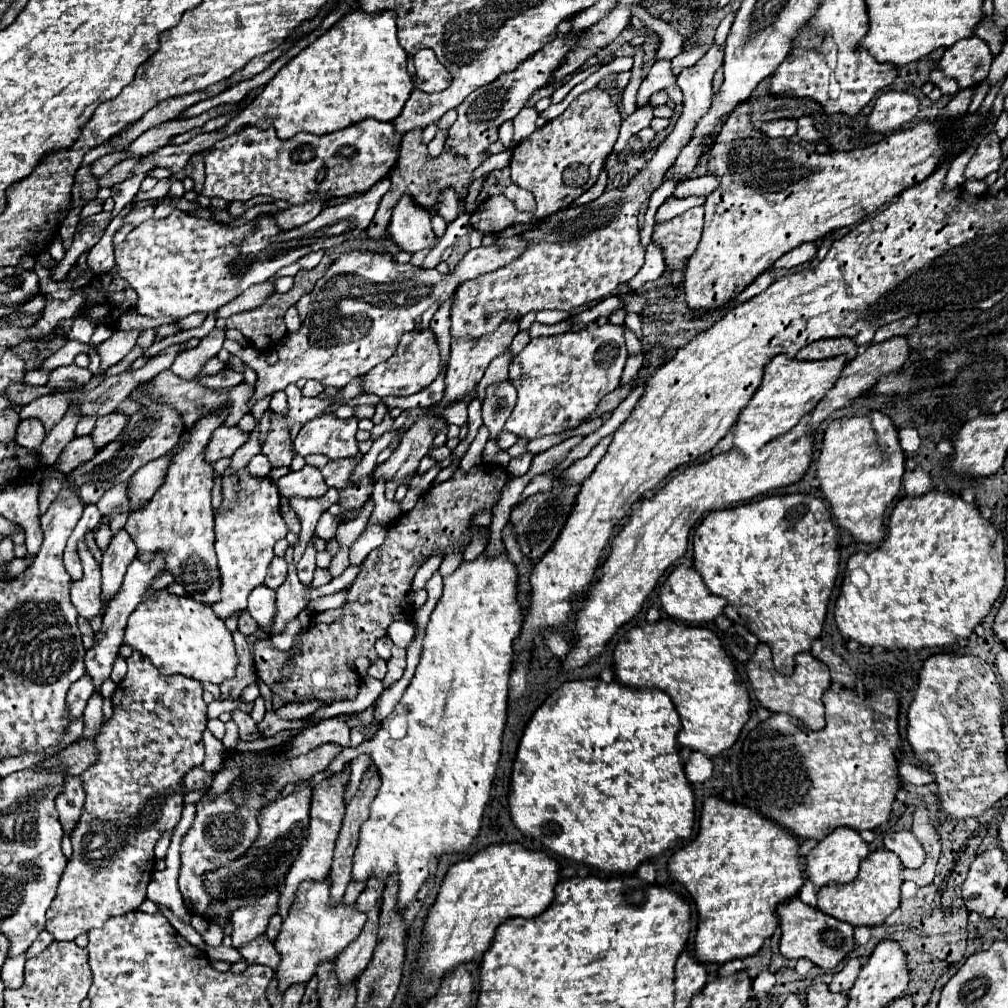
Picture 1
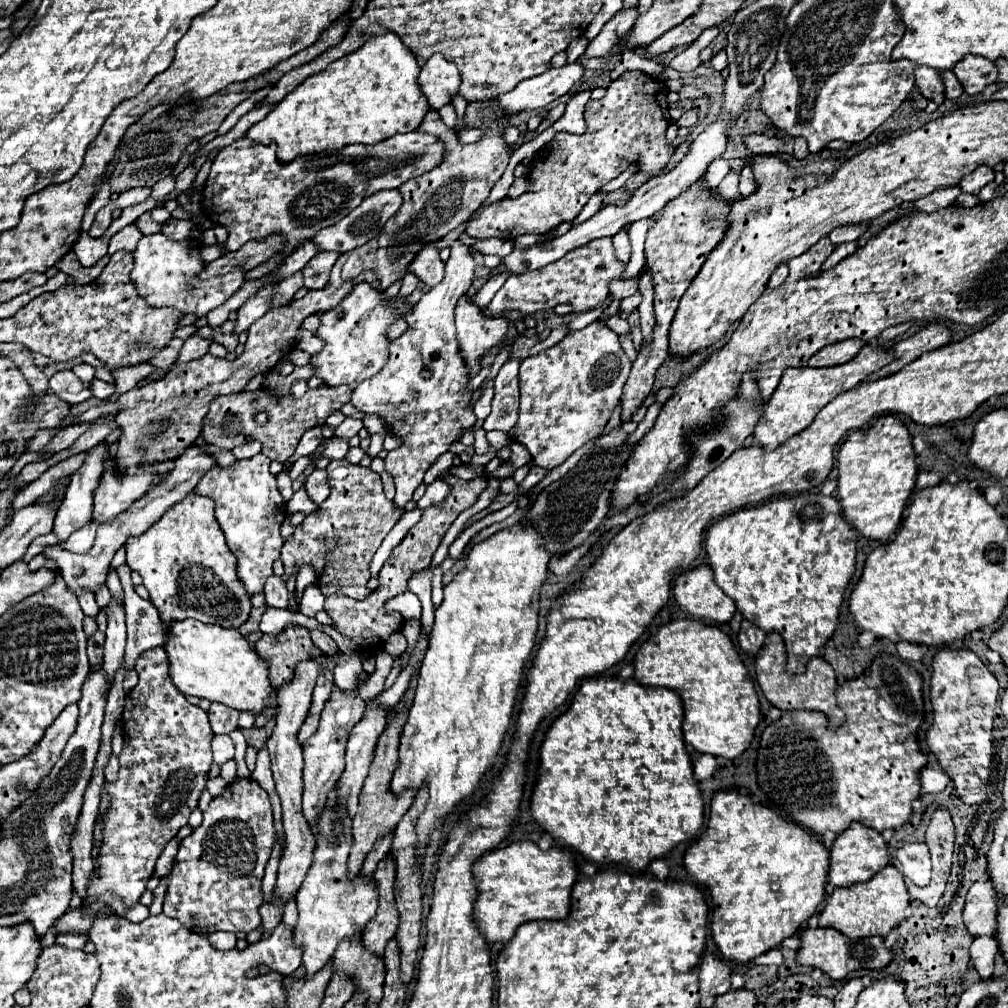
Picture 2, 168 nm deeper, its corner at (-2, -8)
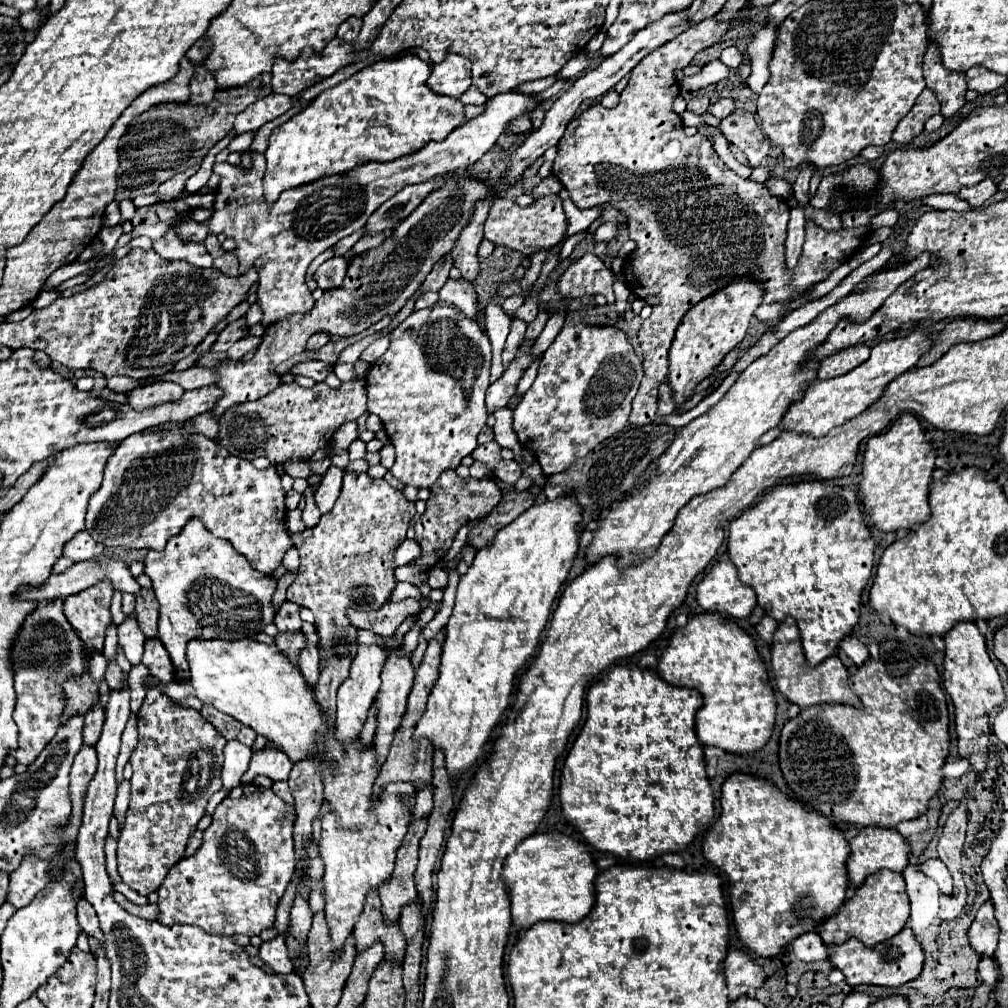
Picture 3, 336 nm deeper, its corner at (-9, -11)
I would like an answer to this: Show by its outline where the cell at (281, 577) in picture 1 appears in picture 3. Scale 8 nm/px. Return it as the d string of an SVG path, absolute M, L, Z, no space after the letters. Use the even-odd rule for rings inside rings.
M283 602L277 616L275 616L275 626L279 632L297 632L301 630L301 618L299 618L299 606L291 602Z

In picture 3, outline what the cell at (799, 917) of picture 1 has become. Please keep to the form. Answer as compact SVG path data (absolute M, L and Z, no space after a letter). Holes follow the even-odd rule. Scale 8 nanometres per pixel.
M905 924L905 928L897 936L889 938L887 942L877 944L875 948L867 948L865 944L861 944L855 938L851 938L839 946L829 946L829 960L835 968L839 968L845 974L849 986L859 986L859 984L901 986L905 982L915 980L921 974L925 954L923 954L921 944L915 938L911 926Z

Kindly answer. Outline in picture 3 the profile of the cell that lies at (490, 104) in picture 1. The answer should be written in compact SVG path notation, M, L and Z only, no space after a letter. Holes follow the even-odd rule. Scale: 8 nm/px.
M447 178L447 184L431 192L431 196L423 200L423 204L393 230L391 238L387 238L379 248L367 250L365 254L351 260L343 286L323 292L323 296L307 314L291 314L271 324L271 328L265 330L263 342L257 348L253 360L217 366L215 370L221 374L219 386L225 390L225 396L219 400L217 408L213 408L213 414L221 416L225 408L233 404L259 400L273 392L279 386L279 376L273 374L275 366L295 354L305 352L307 340L313 334L325 332L329 336L353 336L371 328L381 318L397 314L419 290L433 266L453 248L459 232L463 230L463 224L467 224L471 212L475 210L473 206L483 198L487 188L487 184L475 178Z

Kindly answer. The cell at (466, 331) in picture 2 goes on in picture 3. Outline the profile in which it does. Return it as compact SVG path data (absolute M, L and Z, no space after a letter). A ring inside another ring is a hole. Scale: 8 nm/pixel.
M447 280L447 284L441 288L439 292L439 300L441 302L447 302L447 304L453 304L457 306L459 310L463 310L471 320L475 320L475 304L477 304L477 294L475 294L475 288L471 282L463 280L463 282L457 282L457 280Z

